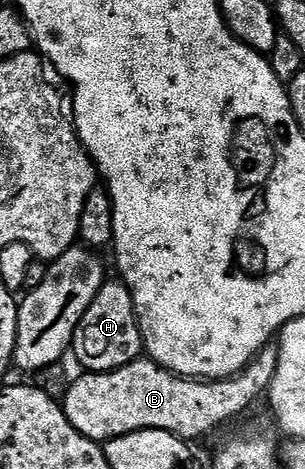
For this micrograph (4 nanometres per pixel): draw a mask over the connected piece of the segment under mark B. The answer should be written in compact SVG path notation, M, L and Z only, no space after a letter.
M269 344L259 350L254 360L243 370L233 373L231 378L219 380L193 380L182 378L170 370L161 368L151 360L137 360L126 364L121 370L107 370L101 374L91 372L81 373L81 378L71 383L62 401L64 415L74 424L76 431L86 436L92 442L101 444L111 438L126 436L139 430L165 430L174 436L185 440L204 438L211 430L219 428L223 422L239 416L243 410L248 410L259 398L263 399L268 393L274 380L274 372L278 372L278 349Z

